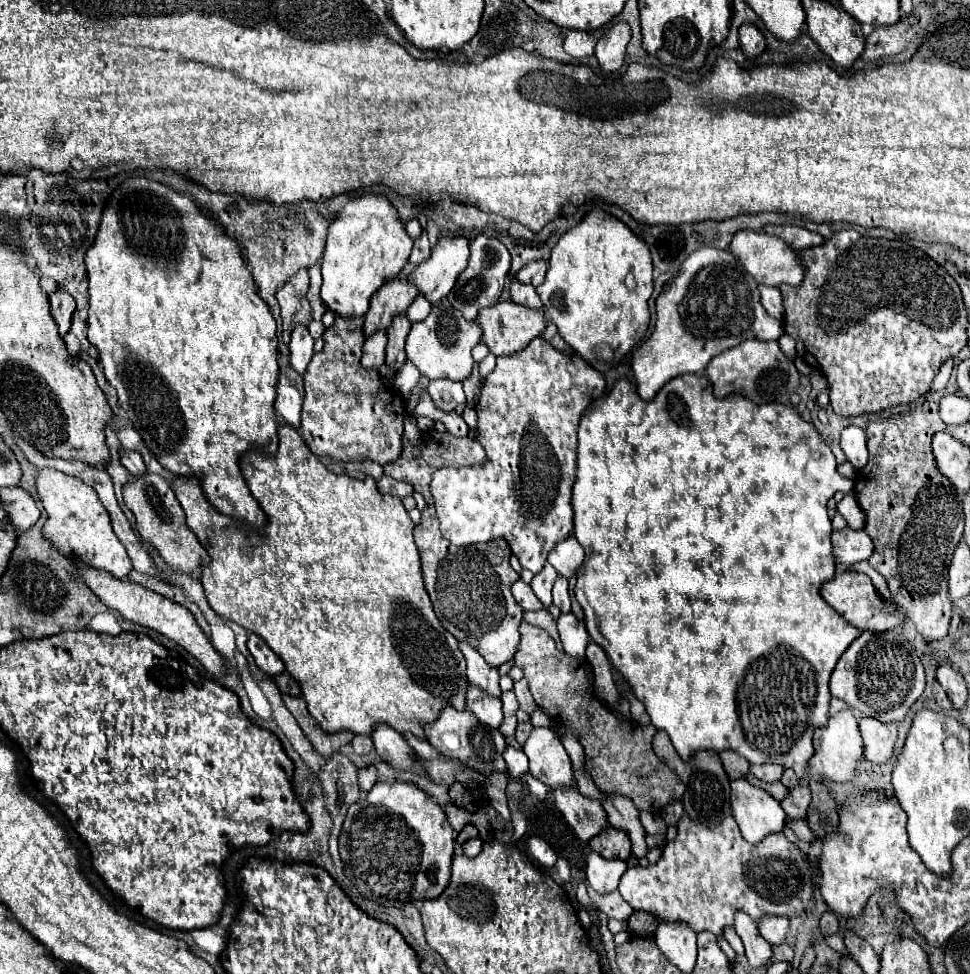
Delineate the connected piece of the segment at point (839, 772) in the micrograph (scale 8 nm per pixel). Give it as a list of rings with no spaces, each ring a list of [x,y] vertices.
[[[843,710],[829,718],[827,726],[815,730],[815,754],[809,758],[807,778],[825,778],[837,784],[845,784],[859,776],[859,762],[863,760],[863,740],[857,720],[851,710]]]

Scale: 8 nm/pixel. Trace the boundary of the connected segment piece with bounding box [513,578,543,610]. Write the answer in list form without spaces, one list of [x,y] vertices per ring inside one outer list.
[[[521,578],[513,584],[513,596],[517,600],[517,604],[523,608],[523,610],[541,610],[543,604],[537,600],[537,596],[533,594],[531,586],[525,584]]]

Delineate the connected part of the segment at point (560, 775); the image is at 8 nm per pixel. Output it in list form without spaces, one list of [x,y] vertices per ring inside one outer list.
[[[533,728],[531,736],[523,744],[523,752],[529,758],[531,774],[545,786],[553,790],[559,786],[577,786],[571,758],[555,730]]]

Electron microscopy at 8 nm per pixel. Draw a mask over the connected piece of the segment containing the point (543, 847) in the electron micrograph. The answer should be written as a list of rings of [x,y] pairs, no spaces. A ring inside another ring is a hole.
[[[531,836],[525,840],[525,852],[545,868],[551,868],[557,862],[557,854],[551,850],[551,846],[537,836]]]

